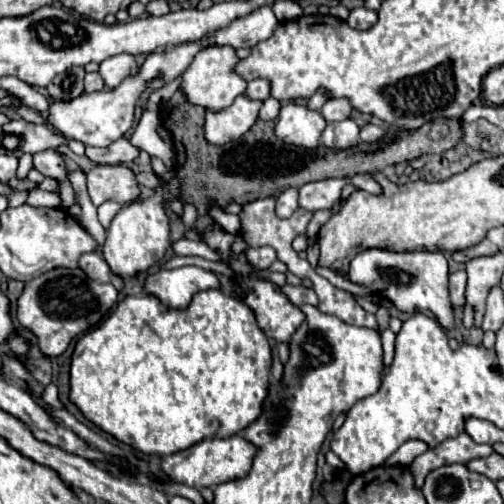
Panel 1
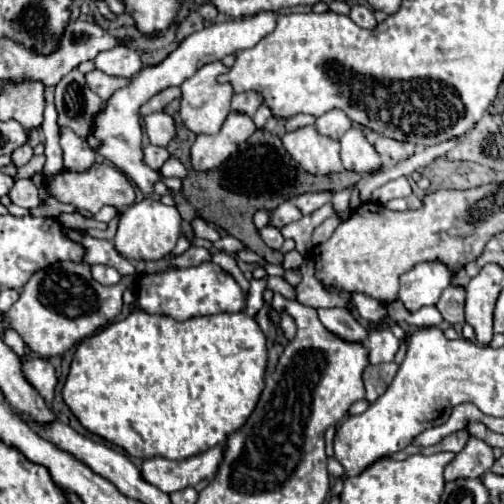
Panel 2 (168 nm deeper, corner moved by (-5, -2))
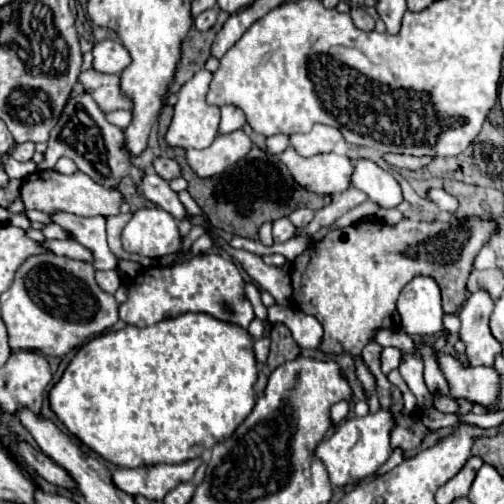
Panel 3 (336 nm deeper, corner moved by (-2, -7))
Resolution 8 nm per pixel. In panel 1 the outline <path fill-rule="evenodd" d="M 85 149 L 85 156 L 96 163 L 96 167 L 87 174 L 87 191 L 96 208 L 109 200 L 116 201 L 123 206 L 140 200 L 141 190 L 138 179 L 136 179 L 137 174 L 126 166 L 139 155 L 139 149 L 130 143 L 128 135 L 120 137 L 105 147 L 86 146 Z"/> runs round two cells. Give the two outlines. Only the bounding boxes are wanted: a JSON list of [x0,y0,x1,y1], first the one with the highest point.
[[85,135,139,165],[87,165,140,207]]

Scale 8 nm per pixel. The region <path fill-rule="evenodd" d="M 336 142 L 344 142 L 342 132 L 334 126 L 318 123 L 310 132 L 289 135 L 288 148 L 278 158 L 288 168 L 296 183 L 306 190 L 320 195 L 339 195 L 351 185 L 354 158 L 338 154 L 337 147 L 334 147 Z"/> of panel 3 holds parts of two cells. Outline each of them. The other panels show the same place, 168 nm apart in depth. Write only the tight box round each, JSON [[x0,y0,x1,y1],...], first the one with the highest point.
[[289,123,344,158],[278,145,354,195]]

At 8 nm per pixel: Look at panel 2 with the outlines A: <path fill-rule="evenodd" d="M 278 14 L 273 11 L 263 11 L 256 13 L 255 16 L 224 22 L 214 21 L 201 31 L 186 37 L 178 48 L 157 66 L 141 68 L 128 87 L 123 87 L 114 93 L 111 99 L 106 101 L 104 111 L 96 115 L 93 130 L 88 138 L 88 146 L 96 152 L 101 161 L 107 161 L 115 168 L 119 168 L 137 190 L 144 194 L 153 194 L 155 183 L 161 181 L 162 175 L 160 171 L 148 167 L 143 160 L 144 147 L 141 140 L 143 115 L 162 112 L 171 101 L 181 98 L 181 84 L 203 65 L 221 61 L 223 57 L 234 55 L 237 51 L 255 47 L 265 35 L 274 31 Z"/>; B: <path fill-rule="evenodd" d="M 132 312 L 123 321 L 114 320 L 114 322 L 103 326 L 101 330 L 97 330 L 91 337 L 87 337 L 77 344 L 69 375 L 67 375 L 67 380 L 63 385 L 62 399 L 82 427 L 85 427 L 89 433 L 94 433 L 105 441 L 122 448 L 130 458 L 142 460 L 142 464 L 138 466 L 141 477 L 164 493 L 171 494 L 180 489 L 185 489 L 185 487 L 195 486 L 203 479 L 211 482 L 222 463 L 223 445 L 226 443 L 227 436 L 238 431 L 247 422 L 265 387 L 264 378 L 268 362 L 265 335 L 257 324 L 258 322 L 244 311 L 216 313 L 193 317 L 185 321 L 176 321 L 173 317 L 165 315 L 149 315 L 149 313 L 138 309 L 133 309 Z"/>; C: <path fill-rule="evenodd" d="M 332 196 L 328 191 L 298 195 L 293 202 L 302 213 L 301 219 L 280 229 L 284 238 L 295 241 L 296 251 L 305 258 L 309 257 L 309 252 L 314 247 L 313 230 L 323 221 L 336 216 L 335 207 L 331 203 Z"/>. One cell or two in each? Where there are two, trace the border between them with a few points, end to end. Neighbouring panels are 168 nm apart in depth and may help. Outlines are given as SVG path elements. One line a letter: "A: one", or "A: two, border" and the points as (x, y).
A: two, border (179, 86), (168, 86), (151, 96), (140, 108), (142, 115)
B: two, border (222, 445), (215, 444), (182, 459), (150, 456), (142, 460)
C: two, border (330, 202), (327, 201), (316, 210), (302, 216)

